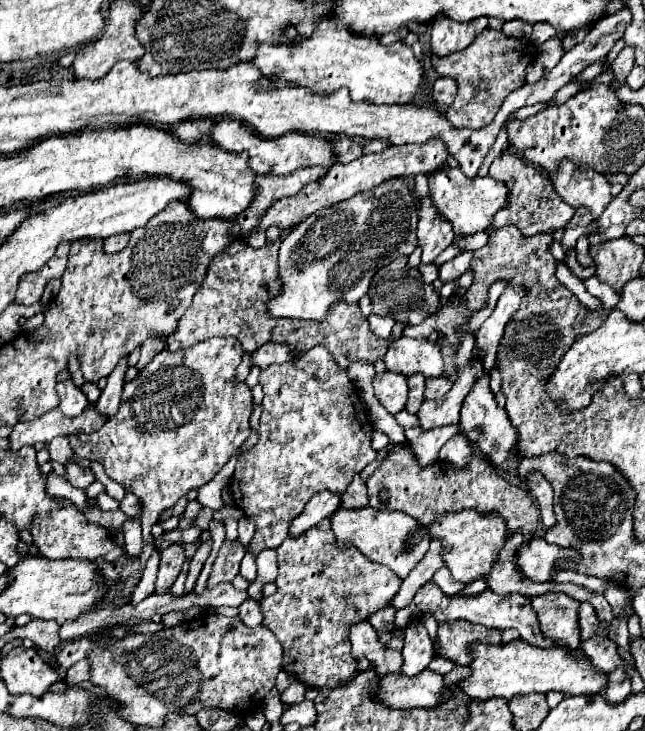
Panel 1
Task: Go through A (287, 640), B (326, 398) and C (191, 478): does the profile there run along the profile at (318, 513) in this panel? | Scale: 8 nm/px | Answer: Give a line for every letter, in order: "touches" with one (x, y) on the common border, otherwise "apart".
A: touches (309, 528)
B: touches (307, 502)
C: apart

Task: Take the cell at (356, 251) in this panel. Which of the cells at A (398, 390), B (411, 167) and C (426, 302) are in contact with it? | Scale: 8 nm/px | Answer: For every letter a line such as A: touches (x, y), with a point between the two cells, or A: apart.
A: apart
B: touches (343, 201)
C: touches (382, 267)

